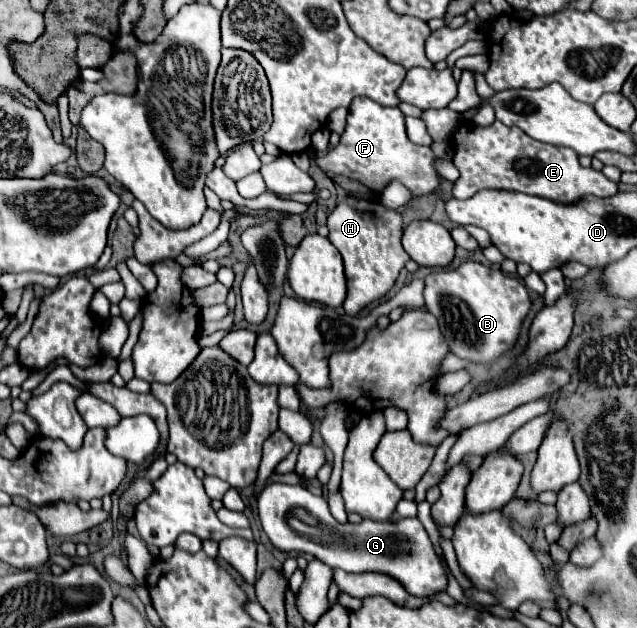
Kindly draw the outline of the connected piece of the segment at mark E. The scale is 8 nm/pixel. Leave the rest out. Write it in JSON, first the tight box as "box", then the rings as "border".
{"box":[453,121,619,203],"border":[[[501,121],[487,127],[461,125],[453,137],[453,143],[453,163],[461,173],[453,183],[453,195],[457,199],[469,199],[481,189],[513,189],[559,203],[575,203],[583,195],[611,197],[619,191],[617,183],[609,181],[601,171],[583,167],[573,149],[539,143],[527,137],[527,133],[519,127],[507,127]]]}

